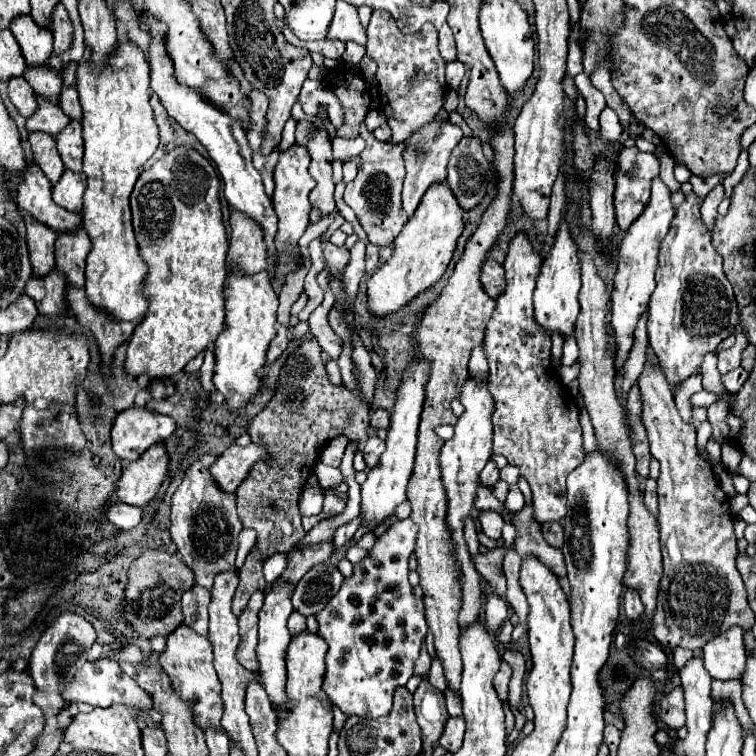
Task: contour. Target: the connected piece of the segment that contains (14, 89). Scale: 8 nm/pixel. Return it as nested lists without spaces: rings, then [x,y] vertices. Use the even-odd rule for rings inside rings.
[[[22,77],[8,81],[8,97],[22,117],[28,117],[36,111],[36,95],[28,81],[24,81]]]

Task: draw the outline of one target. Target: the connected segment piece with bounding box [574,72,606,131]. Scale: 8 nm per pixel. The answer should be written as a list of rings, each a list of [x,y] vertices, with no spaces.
[[[585,72],[575,76],[574,81],[576,81],[576,87],[578,87],[580,95],[582,95],[584,101],[586,101],[586,113],[583,118],[584,123],[586,127],[590,127],[590,129],[594,129],[594,131],[599,131],[600,111],[606,107],[604,95],[602,95],[596,87],[592,87],[592,83],[590,83],[590,79],[588,79],[588,75],[586,75]]]

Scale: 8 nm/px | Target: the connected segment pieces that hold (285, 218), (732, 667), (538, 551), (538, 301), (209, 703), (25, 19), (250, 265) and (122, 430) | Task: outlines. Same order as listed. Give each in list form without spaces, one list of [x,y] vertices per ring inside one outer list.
[[[292,145],[288,151],[284,151],[280,155],[276,171],[274,171],[276,189],[274,189],[274,195],[272,195],[272,203],[274,203],[276,215],[278,215],[278,233],[276,233],[276,239],[274,239],[276,251],[278,251],[278,267],[276,267],[274,279],[278,283],[284,283],[284,277],[300,265],[298,239],[310,223],[310,219],[308,219],[308,213],[310,213],[308,193],[314,189],[314,179],[308,173],[308,165],[310,165],[308,151],[300,145]]]
[[[732,627],[726,633],[718,635],[716,639],[708,641],[702,649],[704,667],[714,679],[740,679],[744,665],[746,665],[746,653],[744,653],[744,641],[742,641],[742,629]]]
[[[532,504],[525,505],[515,513],[512,524],[516,529],[515,549],[522,557],[536,556],[548,566],[558,577],[565,577],[567,569],[563,553],[560,549],[550,546],[541,533],[541,526],[533,517]]]
[[[562,223],[556,235],[556,241],[550,249],[550,255],[542,263],[542,271],[538,275],[538,283],[534,289],[534,319],[542,329],[548,331],[548,335],[558,333],[562,339],[566,339],[568,335],[574,333],[574,321],[580,313],[578,291],[580,291],[578,247],[572,241],[566,223]]]
[[[180,625],[166,637],[166,649],[160,653],[160,665],[170,675],[176,693],[188,701],[194,709],[196,723],[206,729],[208,725],[220,727],[220,713],[222,713],[222,699],[220,699],[220,681],[216,677],[212,665],[212,645],[204,635],[198,635],[186,625]]]
[[[18,15],[12,19],[10,31],[16,37],[28,65],[42,65],[52,55],[52,33],[38,27],[30,15]]]
[[[230,207],[230,251],[228,251],[228,269],[234,265],[244,273],[258,273],[268,267],[268,251],[264,243],[264,231],[248,215],[232,211]]]
[[[132,407],[132,409],[122,411],[114,421],[114,427],[112,427],[112,449],[122,461],[136,461],[150,445],[162,443],[166,437],[170,437],[174,433],[174,429],[176,429],[174,419],[170,419],[166,415],[150,413],[146,407],[140,407],[140,409]]]

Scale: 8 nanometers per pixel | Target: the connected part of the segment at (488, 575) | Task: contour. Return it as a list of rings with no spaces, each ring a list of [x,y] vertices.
[[[500,547],[500,549],[494,549],[492,553],[472,555],[472,563],[474,563],[476,571],[496,589],[496,593],[500,597],[504,597],[504,593],[506,593],[506,577],[500,571],[502,569],[502,557],[504,557],[504,553],[506,553],[506,549]]]

